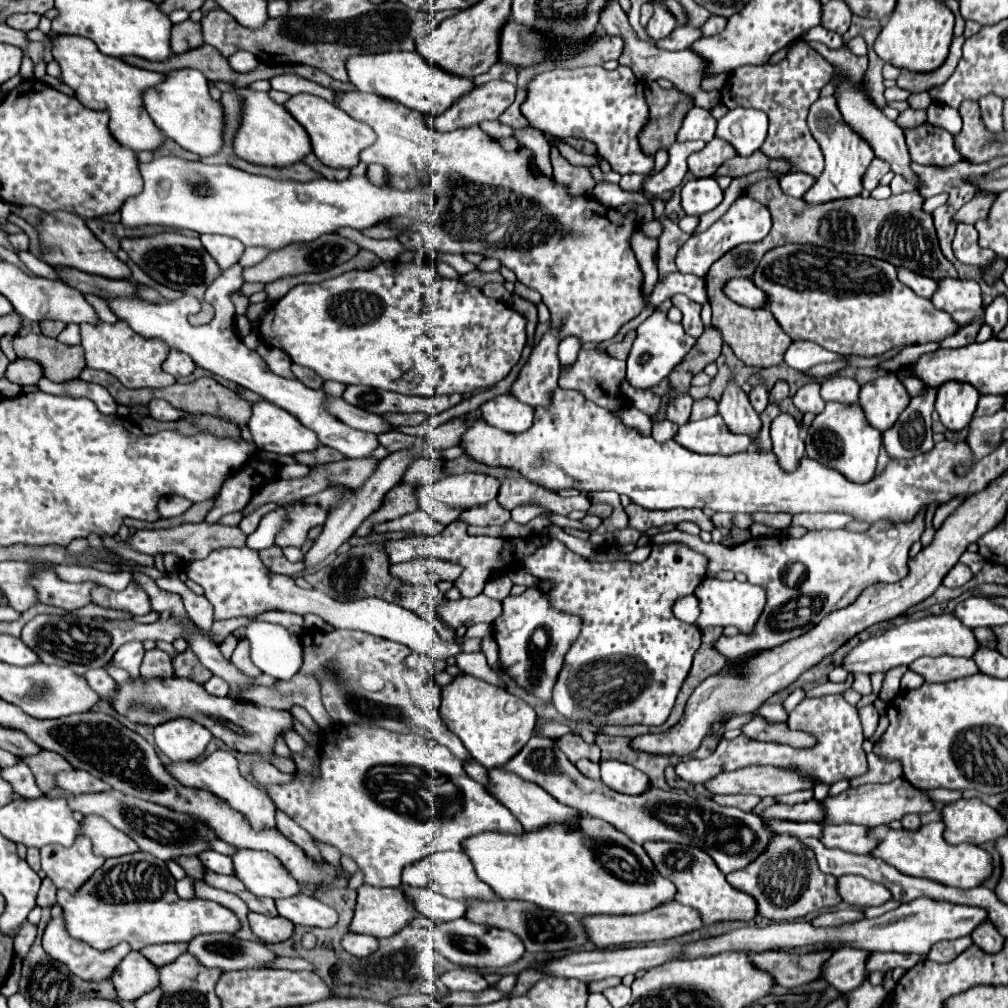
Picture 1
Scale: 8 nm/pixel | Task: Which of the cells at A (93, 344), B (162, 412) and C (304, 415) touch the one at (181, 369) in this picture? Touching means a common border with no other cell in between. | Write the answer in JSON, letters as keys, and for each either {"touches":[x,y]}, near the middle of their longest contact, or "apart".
{"A":{"touches":[163,363]},"B":"apart","C":{"touches":[186,353]}}

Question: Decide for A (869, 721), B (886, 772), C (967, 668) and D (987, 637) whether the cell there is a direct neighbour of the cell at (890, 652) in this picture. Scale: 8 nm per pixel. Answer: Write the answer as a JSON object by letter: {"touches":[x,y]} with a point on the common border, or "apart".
{"A":"apart","B":"apart","C":{"touches":[940,656]},"D":{"touches":[974,636]}}

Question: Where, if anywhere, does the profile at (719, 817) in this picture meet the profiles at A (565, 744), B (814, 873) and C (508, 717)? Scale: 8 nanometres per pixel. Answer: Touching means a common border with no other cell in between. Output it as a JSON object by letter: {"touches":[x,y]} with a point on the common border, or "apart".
{"A":{"touches":[563,753]},"B":{"touches":[754,860]},"C":{"touches":[516,754]}}

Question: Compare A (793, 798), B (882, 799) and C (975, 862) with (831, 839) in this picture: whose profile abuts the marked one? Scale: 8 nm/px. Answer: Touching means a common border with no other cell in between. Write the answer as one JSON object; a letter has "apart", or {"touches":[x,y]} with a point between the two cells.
{"A":"apart","B":{"touches":[848,822]},"C":{"touches":[876,844]}}

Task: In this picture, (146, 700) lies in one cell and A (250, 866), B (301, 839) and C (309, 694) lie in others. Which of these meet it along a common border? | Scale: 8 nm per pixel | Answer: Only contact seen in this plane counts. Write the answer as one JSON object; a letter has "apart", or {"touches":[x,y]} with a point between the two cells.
{"A":"apart","B":"apart","C":{"touches":[261,705]}}

